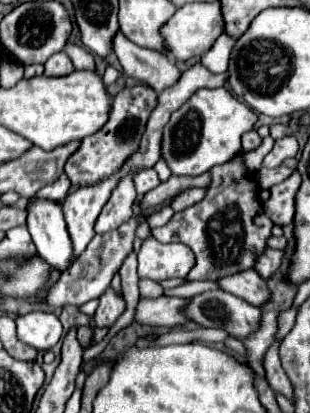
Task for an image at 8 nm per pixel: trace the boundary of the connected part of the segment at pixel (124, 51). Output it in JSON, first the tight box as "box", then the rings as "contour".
{"box":[112,30,180,92],"contour":[[[120,30],[112,40],[112,50],[128,76],[142,80],[156,92],[162,92],[180,78],[180,70],[172,60],[168,60],[164,54],[156,54],[154,50],[144,50],[142,46],[128,42]]]}

